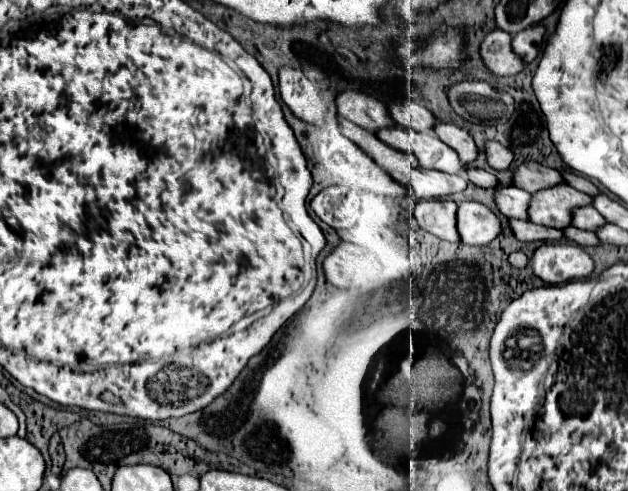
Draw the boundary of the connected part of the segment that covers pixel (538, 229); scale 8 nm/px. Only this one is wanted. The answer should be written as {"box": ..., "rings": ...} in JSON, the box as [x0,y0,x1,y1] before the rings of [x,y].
{"box":[510,219,562,241],"rings":[[[510,219],[510,229],[518,241],[558,241],[562,239],[562,233],[558,229],[534,225],[530,221]]]}

